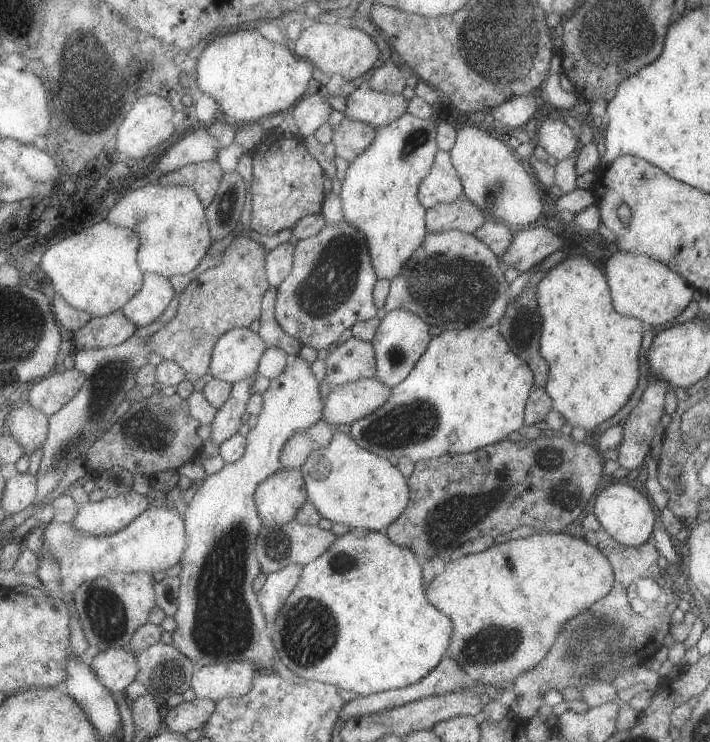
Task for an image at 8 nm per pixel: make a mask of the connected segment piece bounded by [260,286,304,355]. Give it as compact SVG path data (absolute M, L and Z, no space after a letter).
M273 286L265 296L265 311L263 312L260 334L265 337L269 348L284 349L290 355L298 355L304 348L301 340L294 338L281 324L277 317L279 287Z

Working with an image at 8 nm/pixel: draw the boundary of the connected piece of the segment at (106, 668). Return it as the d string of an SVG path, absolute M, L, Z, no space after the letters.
M124 649L101 651L95 658L92 668L94 673L113 692L124 693L138 679L141 665L137 660L137 652Z

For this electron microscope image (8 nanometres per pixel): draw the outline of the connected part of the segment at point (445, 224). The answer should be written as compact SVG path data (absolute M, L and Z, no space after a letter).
M464 197L449 203L438 203L425 216L430 233L458 229L474 234L486 220L482 210Z

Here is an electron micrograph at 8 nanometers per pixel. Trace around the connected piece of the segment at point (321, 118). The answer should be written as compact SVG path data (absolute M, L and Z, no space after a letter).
M326 91L305 97L296 107L295 120L300 128L300 136L316 135L322 125L330 122L334 108L327 100Z

